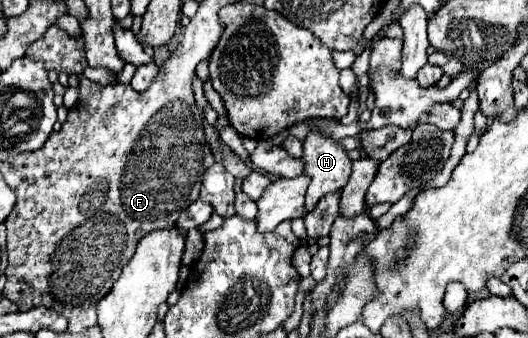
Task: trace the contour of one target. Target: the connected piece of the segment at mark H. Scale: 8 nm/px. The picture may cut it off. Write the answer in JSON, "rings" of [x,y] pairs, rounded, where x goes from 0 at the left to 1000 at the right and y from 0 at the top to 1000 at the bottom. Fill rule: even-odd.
{"rings":[[[585,393],[574,423],[574,482],[578,518],[589,524],[581,577],[578,577],[578,618],[589,630],[608,583],[619,571],[650,559],[665,518],[665,470],[657,447],[631,411],[608,393]]]}

